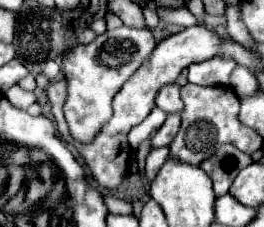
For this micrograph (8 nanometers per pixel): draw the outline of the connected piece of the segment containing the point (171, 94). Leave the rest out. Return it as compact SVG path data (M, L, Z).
M165 86L165 90L159 90L155 104L165 112L165 114L181 114L183 112L183 102L179 96L179 86Z

